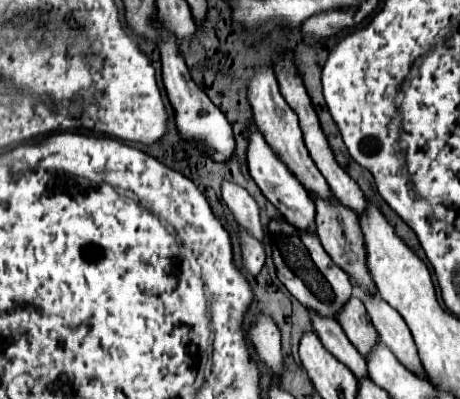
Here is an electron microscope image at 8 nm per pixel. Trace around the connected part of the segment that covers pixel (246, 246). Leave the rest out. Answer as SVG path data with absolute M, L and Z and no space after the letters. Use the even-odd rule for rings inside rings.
M239 229L239 235L241 235L241 253L243 253L243 261L245 261L245 267L257 275L265 263L265 251L263 251L263 245L253 239L251 235L247 235L245 229Z

